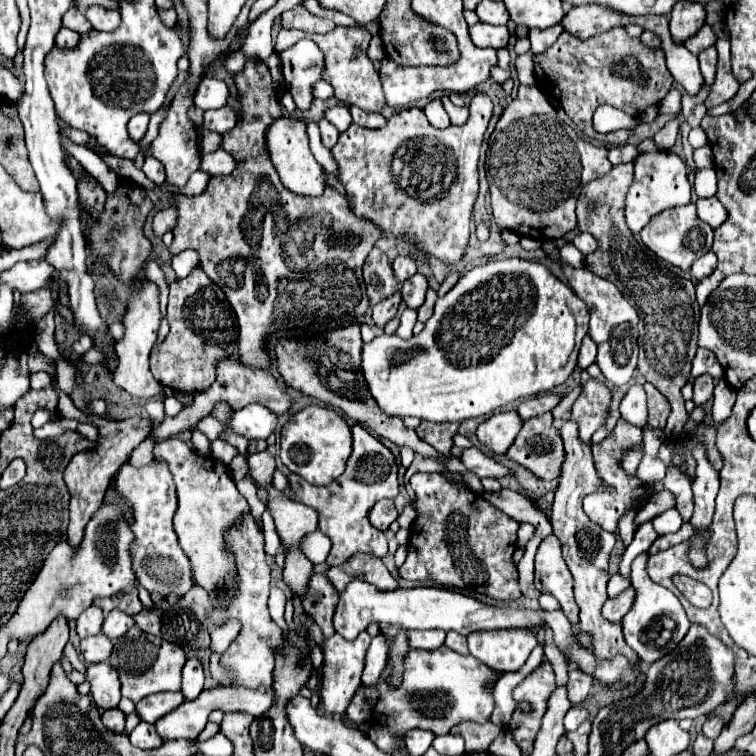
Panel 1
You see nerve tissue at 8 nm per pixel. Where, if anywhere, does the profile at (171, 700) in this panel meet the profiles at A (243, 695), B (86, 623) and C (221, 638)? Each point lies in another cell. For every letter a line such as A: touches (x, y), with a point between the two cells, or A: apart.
A: touches (168, 712)
B: apart
C: apart

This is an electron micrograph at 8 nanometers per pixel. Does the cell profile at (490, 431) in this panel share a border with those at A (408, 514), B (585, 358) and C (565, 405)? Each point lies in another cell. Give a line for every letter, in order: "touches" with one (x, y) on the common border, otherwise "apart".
A: apart
B: apart
C: apart

